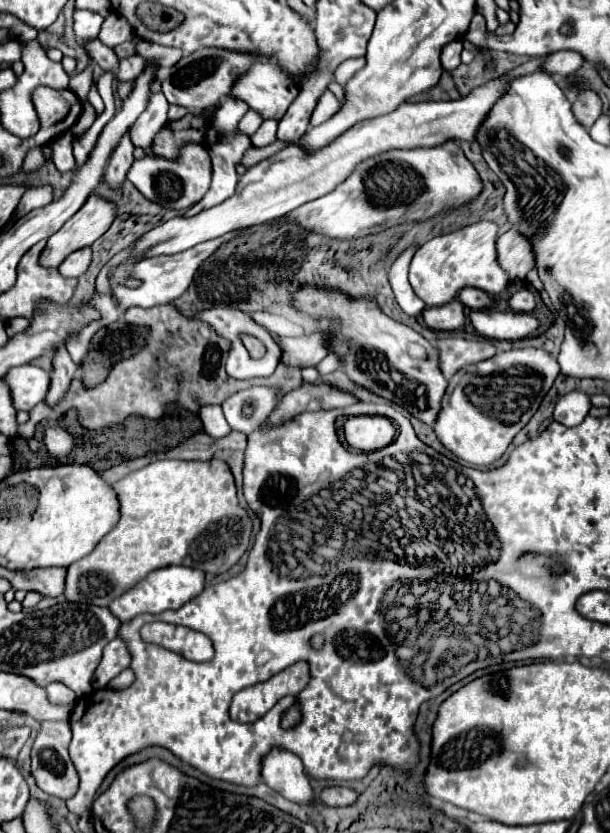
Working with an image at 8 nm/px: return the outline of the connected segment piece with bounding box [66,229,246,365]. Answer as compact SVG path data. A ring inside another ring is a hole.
M236 229L236 231L230 231L222 237L216 237L216 239L210 239L206 243L200 243L200 245L194 245L192 249L186 249L182 253L176 253L176 255L162 255L162 257L152 257L152 259L144 259L140 261L136 267L134 267L134 277L142 279L142 285L138 289L128 289L128 287L112 287L112 295L102 295L102 293L94 293L94 299L90 301L100 313L102 313L102 321L98 323L92 323L88 325L86 329L82 329L82 333L76 337L76 339L70 339L66 343L66 349L72 357L72 361L76 365L82 365L84 357L86 357L86 345L90 343L92 335L102 327L102 325L108 325L112 321L118 319L118 315L122 311L126 311L128 307L132 305L138 305L138 307L154 307L154 305L164 305L164 303L172 303L174 299L178 299L190 285L190 281L194 281L194 275L198 273L198 269L202 267L202 261L206 261L206 257L210 257L210 253L214 253L214 249L222 247L226 241L232 241L236 237L242 237L242 233L246 233L246 229Z

